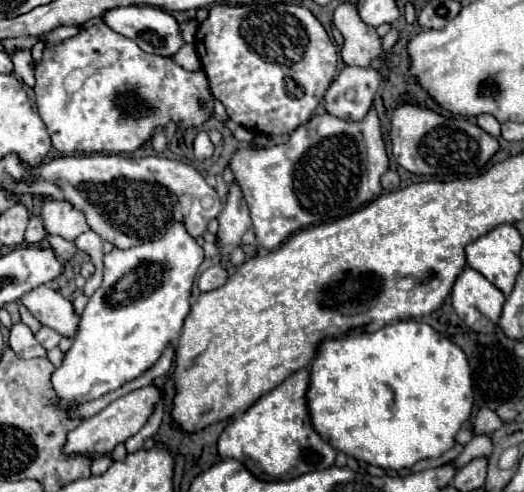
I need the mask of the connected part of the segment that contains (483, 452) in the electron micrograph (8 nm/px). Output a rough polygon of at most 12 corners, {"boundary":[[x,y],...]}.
{"boundary":[[475,436],[453,460],[463,468],[475,458],[489,456],[493,450],[489,436]]}

